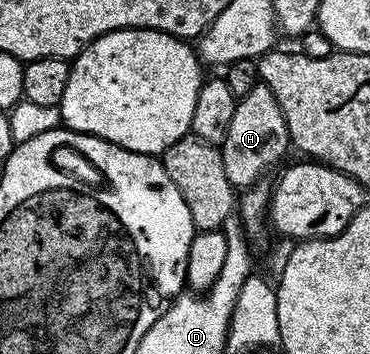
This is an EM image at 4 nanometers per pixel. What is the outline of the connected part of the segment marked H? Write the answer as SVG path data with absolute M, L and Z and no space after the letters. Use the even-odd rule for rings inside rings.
M259 83L248 91L248 95L237 98L238 106L232 111L232 123L228 123L228 135L222 140L220 146L224 159L224 171L228 174L228 183L234 185L235 190L249 189L251 185L259 184L262 177L286 152L291 152L292 138L290 136L290 122L287 110L282 110L278 102L279 94L264 84Z

